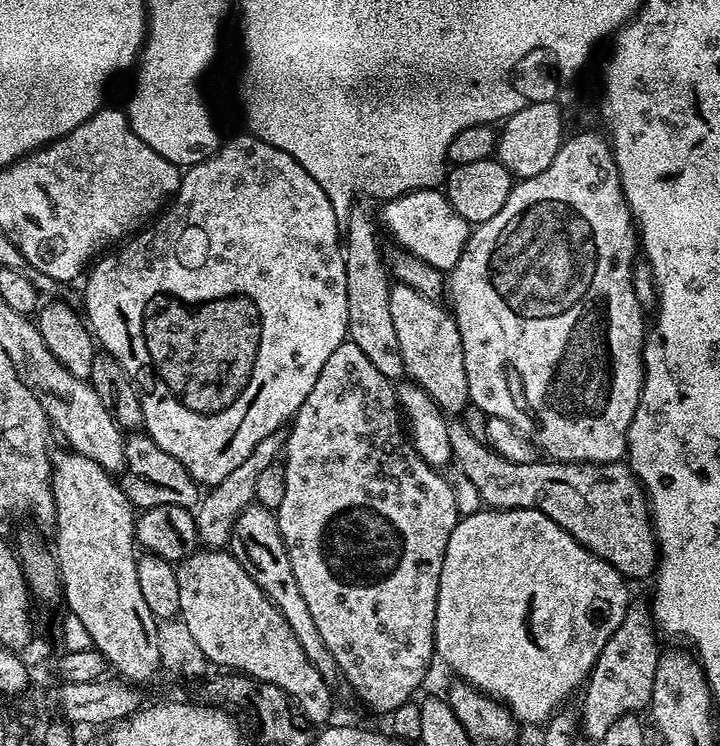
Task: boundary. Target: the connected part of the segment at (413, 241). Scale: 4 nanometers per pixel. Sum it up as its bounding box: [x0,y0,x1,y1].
[378,188,470,270]

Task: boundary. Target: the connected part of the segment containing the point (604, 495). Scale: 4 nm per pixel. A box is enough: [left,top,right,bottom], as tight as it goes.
[448,418,658,581]

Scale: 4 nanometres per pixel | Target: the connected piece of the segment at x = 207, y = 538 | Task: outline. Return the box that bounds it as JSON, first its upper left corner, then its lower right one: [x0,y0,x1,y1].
[194,430,286,550]

